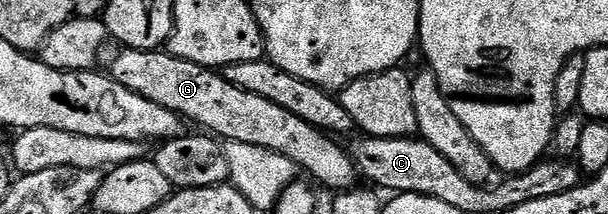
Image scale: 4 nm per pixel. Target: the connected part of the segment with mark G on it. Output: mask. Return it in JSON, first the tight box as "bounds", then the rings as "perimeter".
{"bounds":[109,49,361,193],"perimeter":[[[130,49],[120,50],[120,55],[111,63],[109,74],[116,79],[125,89],[145,97],[145,101],[153,101],[153,105],[161,105],[169,109],[174,115],[184,120],[192,119],[200,123],[204,132],[218,137],[223,141],[245,141],[245,145],[261,145],[261,149],[269,149],[273,153],[281,153],[281,157],[289,157],[289,161],[295,163],[300,172],[308,171],[319,183],[324,183],[331,193],[348,191],[360,182],[361,176],[355,162],[351,160],[350,150],[338,143],[338,138],[332,137],[321,128],[315,128],[301,117],[275,105],[273,101],[265,97],[257,96],[256,93],[247,92],[229,81],[218,70],[210,67],[202,67],[193,61],[183,60],[181,57],[168,54],[166,50],[157,51],[133,51]]]}

